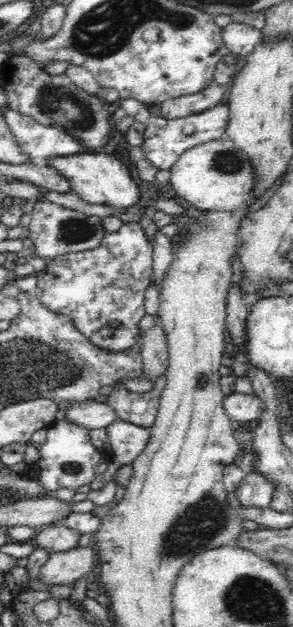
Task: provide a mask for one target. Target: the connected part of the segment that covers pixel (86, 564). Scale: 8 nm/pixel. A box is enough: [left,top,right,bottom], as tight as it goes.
[39,542,98,585]

